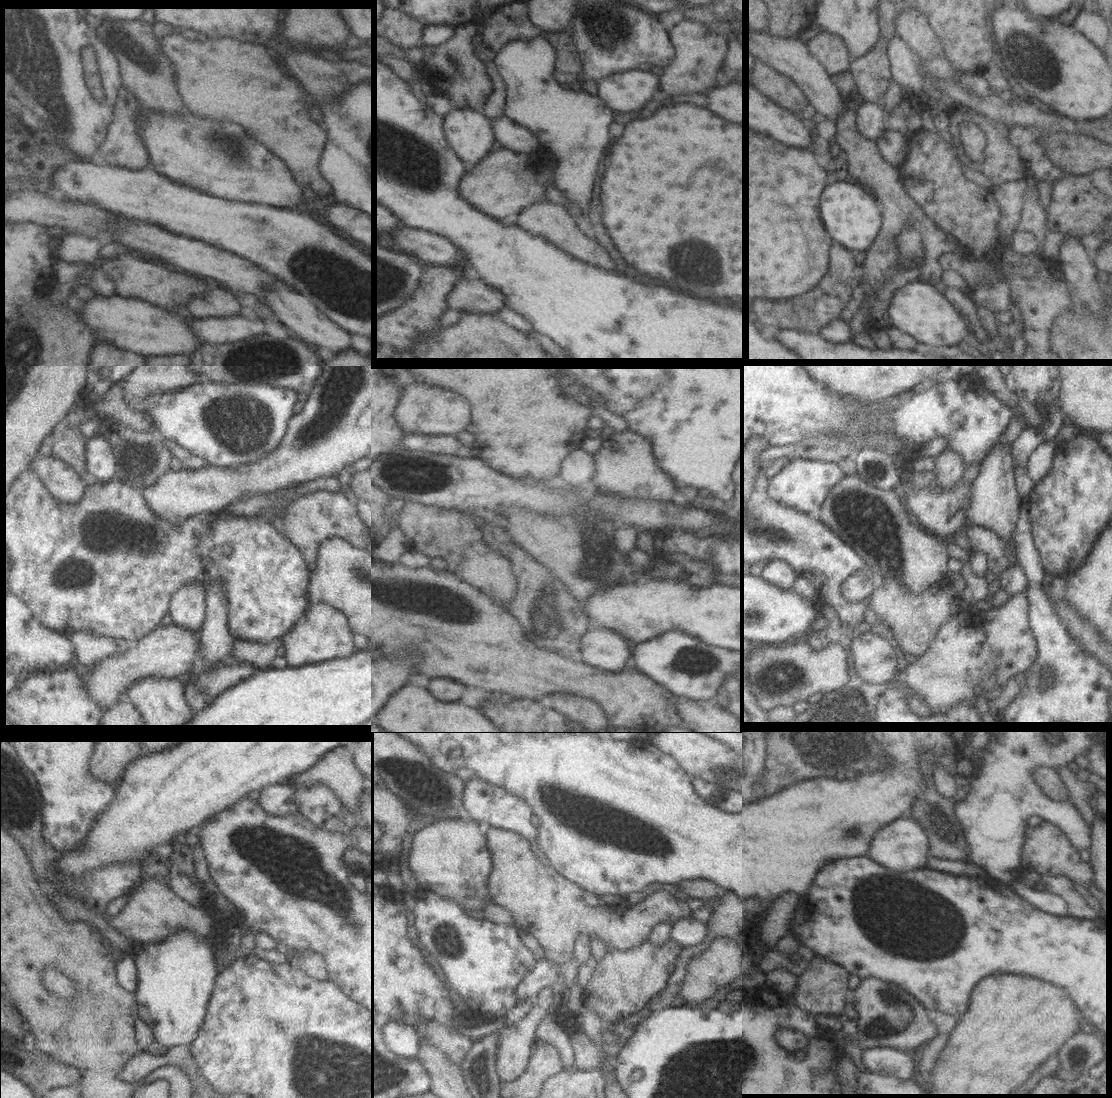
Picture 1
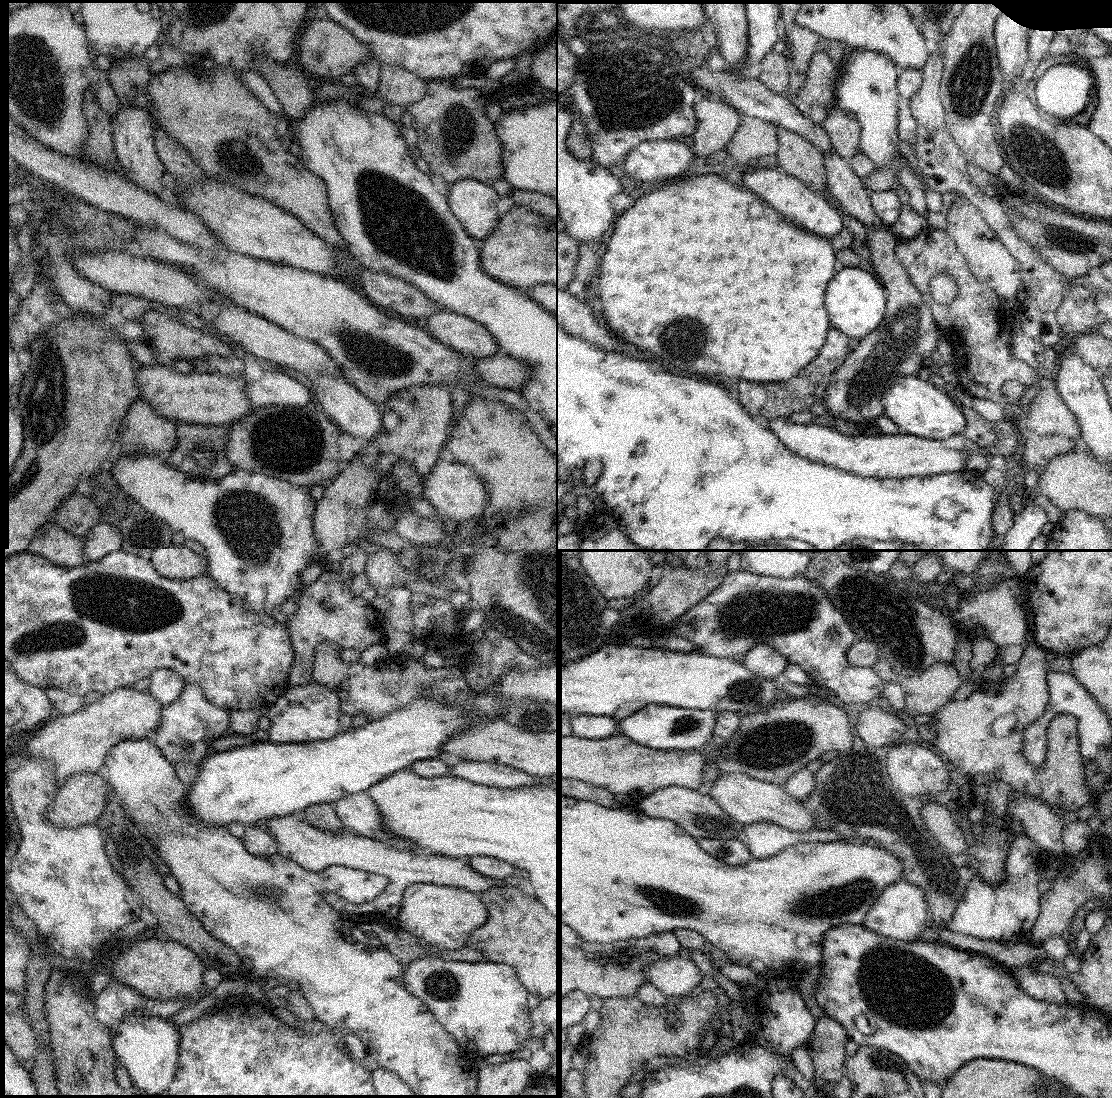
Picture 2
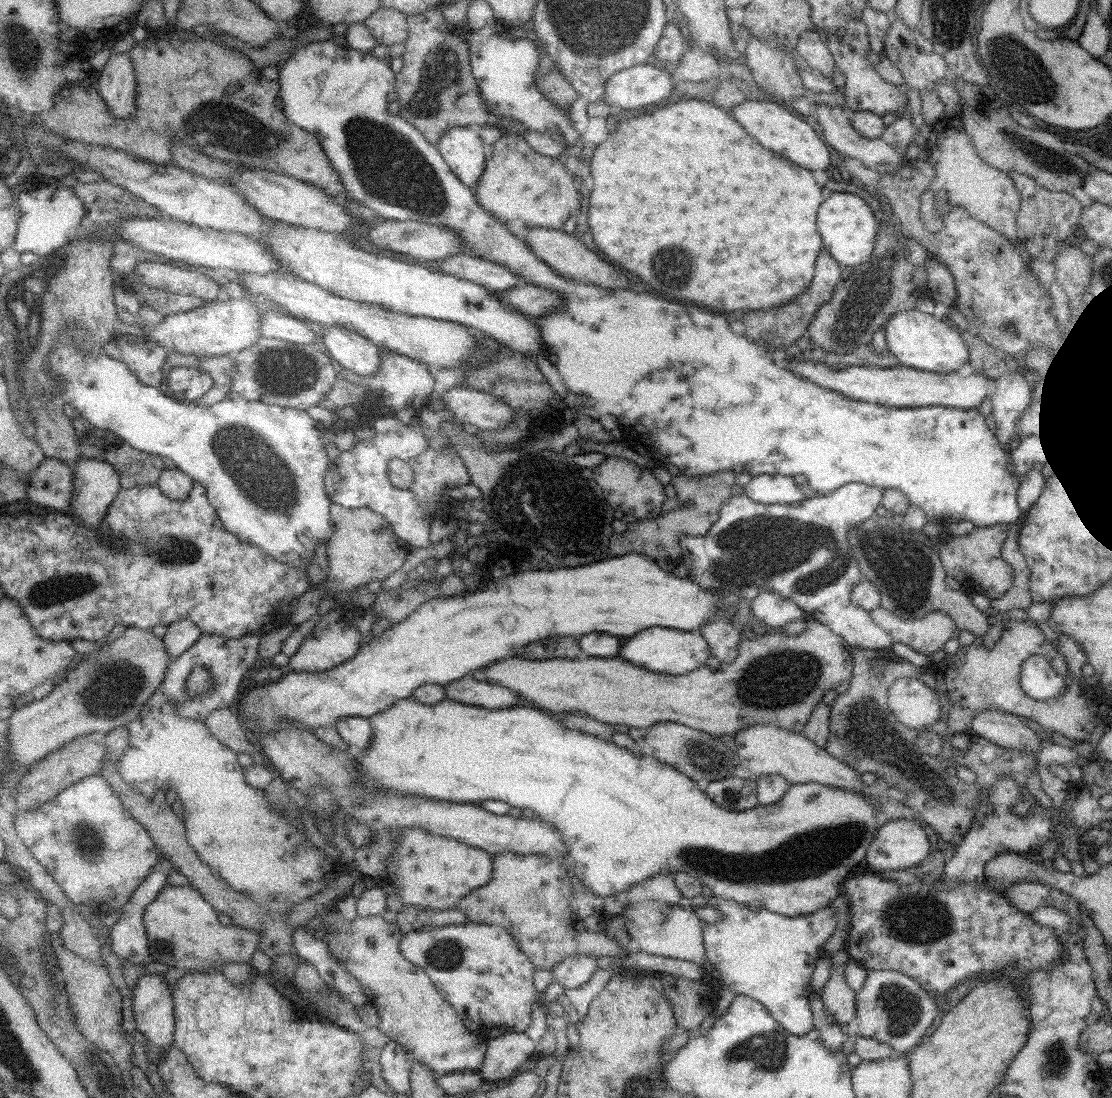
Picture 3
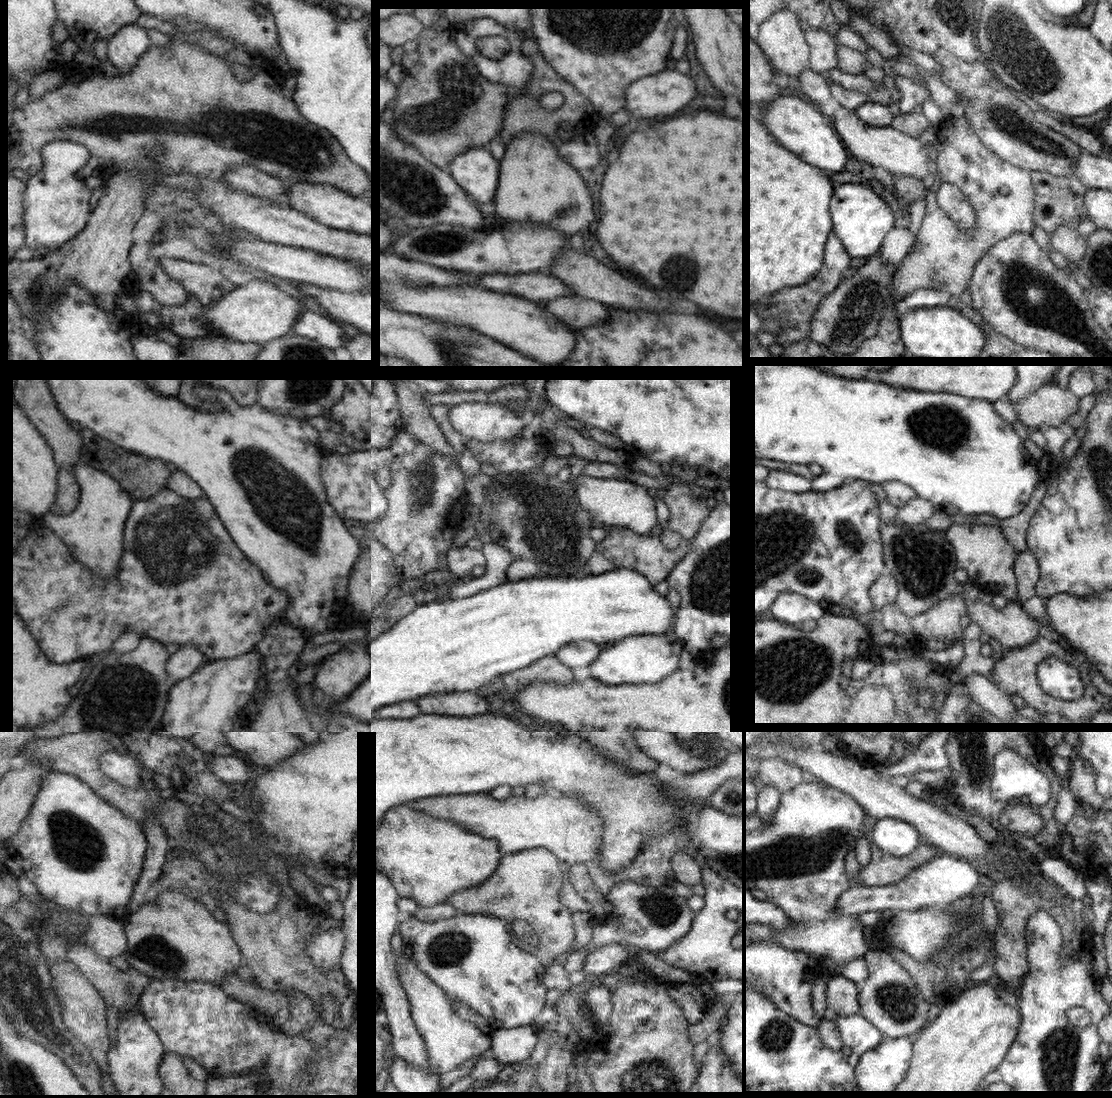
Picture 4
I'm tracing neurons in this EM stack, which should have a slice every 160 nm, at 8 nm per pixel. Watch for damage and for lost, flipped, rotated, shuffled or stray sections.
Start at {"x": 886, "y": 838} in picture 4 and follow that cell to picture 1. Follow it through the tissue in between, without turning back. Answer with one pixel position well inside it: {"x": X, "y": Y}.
{"x": 902, "y": 846}

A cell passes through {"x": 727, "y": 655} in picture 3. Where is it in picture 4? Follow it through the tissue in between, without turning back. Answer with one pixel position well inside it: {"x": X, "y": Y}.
{"x": 827, "y": 547}

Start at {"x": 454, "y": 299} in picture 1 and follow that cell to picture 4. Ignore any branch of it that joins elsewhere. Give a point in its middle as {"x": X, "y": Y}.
{"x": 575, "y": 312}

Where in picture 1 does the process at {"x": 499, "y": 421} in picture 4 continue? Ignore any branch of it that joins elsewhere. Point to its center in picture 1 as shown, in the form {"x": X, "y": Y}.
{"x": 428, "y": 410}

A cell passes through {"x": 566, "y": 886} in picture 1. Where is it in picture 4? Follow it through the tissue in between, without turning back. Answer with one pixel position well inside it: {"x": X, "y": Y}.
{"x": 527, "y": 887}

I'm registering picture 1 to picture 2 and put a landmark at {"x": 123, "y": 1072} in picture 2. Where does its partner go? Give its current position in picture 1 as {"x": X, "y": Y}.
{"x": 146, "y": 1032}

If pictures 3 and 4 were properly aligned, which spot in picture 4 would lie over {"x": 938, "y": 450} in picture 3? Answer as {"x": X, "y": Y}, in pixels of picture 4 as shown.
{"x": 951, "y": 441}

